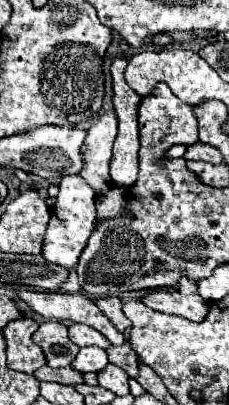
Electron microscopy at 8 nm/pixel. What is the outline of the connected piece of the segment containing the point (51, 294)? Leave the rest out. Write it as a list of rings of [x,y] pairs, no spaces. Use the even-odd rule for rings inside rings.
[[[17,291],[17,297],[25,301],[35,313],[45,319],[85,323],[103,333],[111,345],[123,345],[125,337],[113,327],[113,323],[97,309],[95,301],[85,295],[69,295],[57,291]]]

